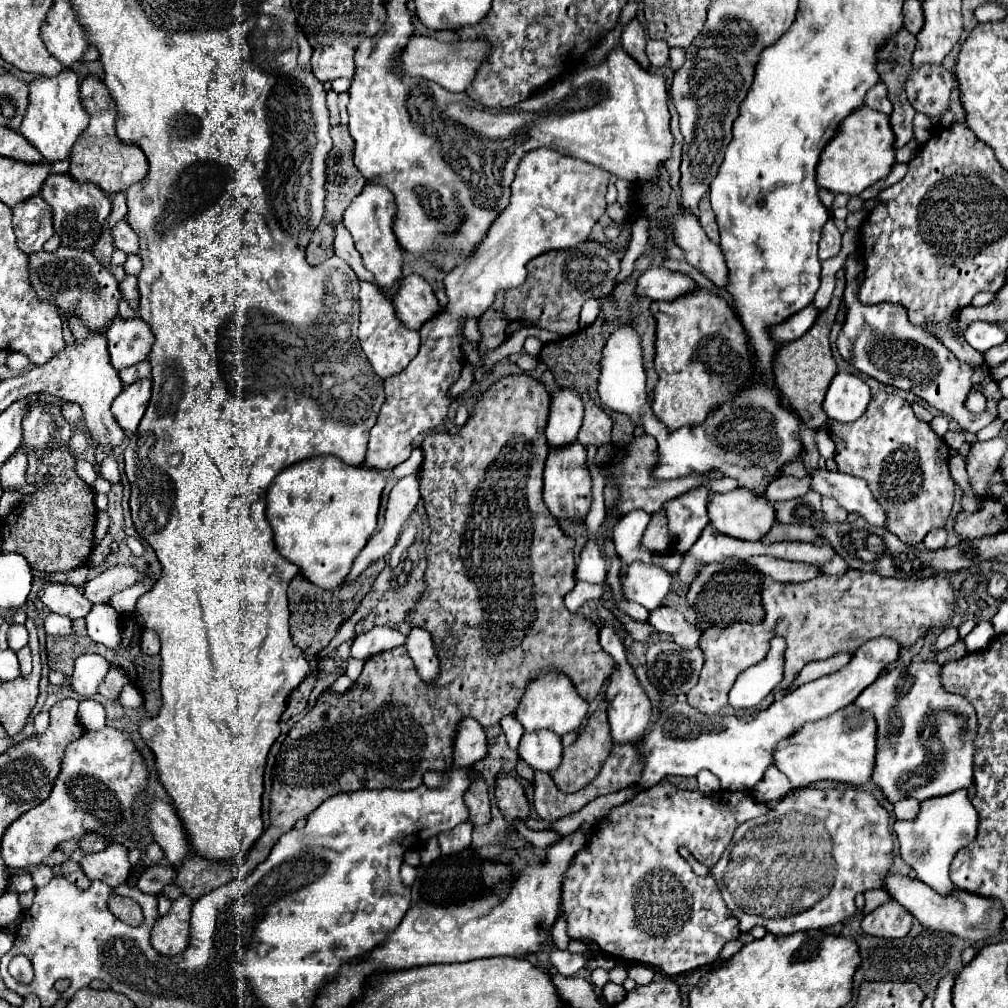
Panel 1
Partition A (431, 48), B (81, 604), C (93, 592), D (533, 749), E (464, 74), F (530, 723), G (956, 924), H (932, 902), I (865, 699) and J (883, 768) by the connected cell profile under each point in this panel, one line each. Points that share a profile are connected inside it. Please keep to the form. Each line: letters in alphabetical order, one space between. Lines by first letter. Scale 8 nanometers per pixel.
A E
B
C
D
F
G H
I J

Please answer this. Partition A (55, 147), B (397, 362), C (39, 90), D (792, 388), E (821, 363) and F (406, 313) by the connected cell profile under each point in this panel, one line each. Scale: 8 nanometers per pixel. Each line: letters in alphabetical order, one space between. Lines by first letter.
A C
B
D E
F

